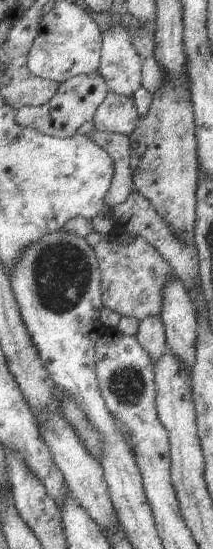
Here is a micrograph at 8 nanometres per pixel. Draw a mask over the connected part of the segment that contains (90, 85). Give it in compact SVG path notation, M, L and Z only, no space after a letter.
M101 73L98 75L79 75L60 84L57 95L50 103L42 107L22 107L16 110L16 118L22 127L32 127L42 133L66 139L79 133L80 127L92 122L96 111L107 98L110 88Z

